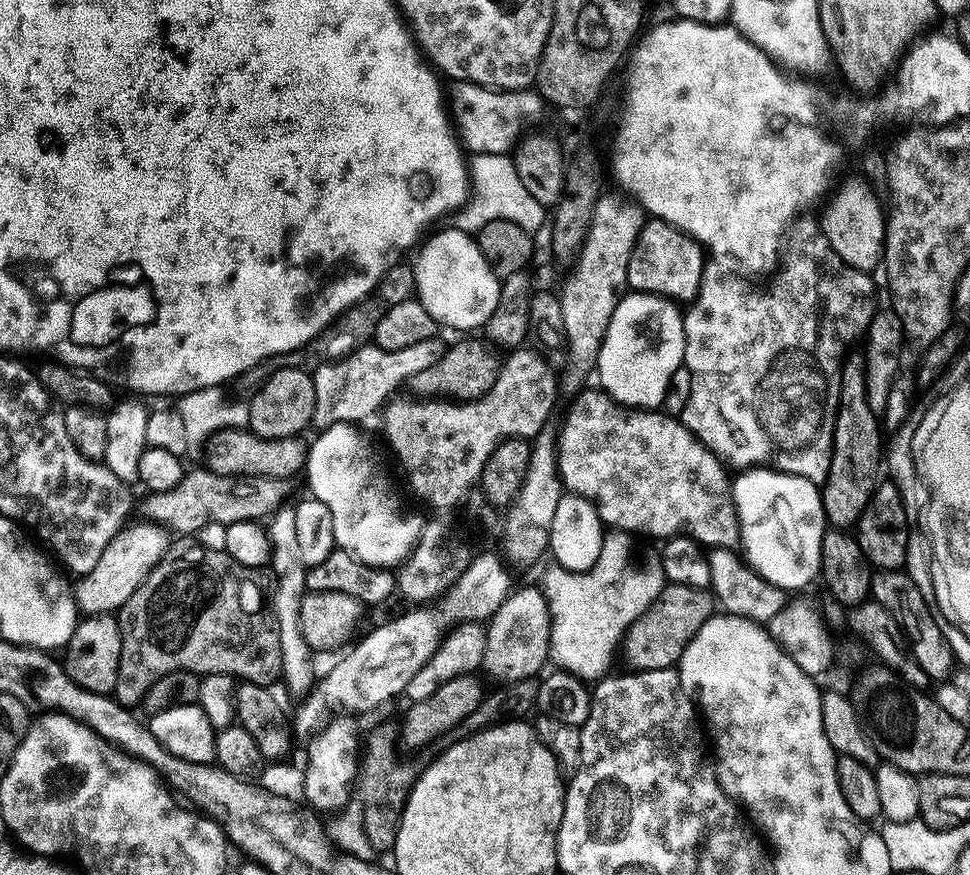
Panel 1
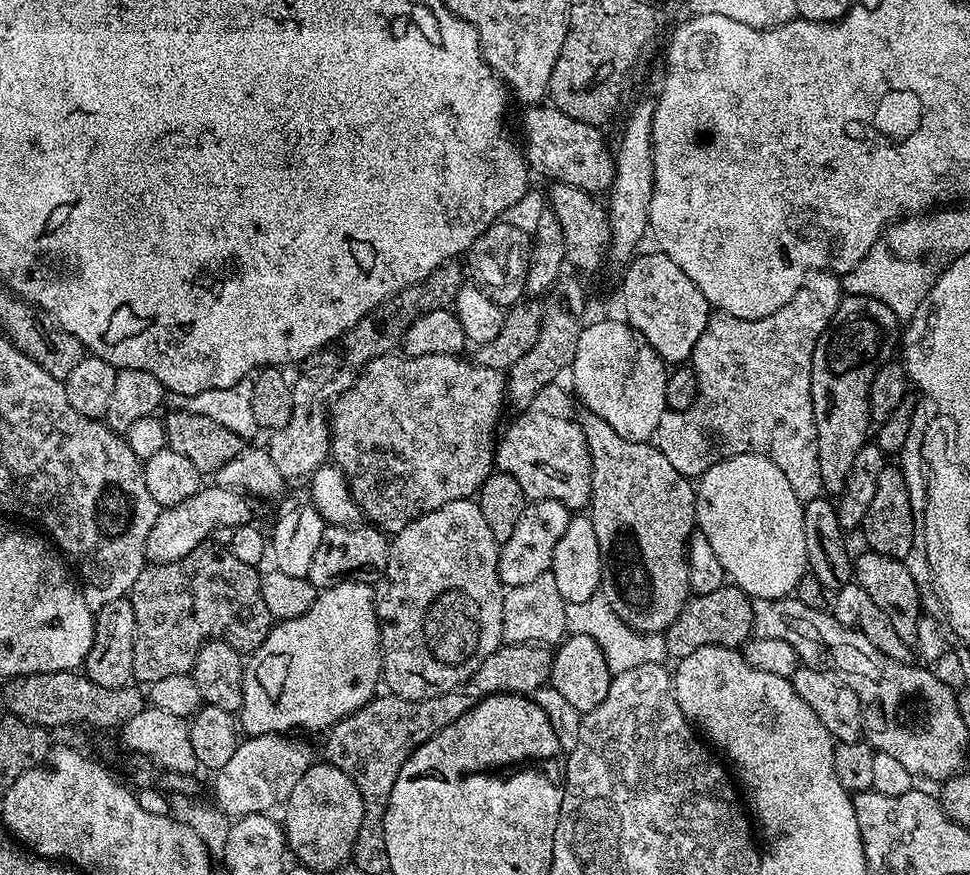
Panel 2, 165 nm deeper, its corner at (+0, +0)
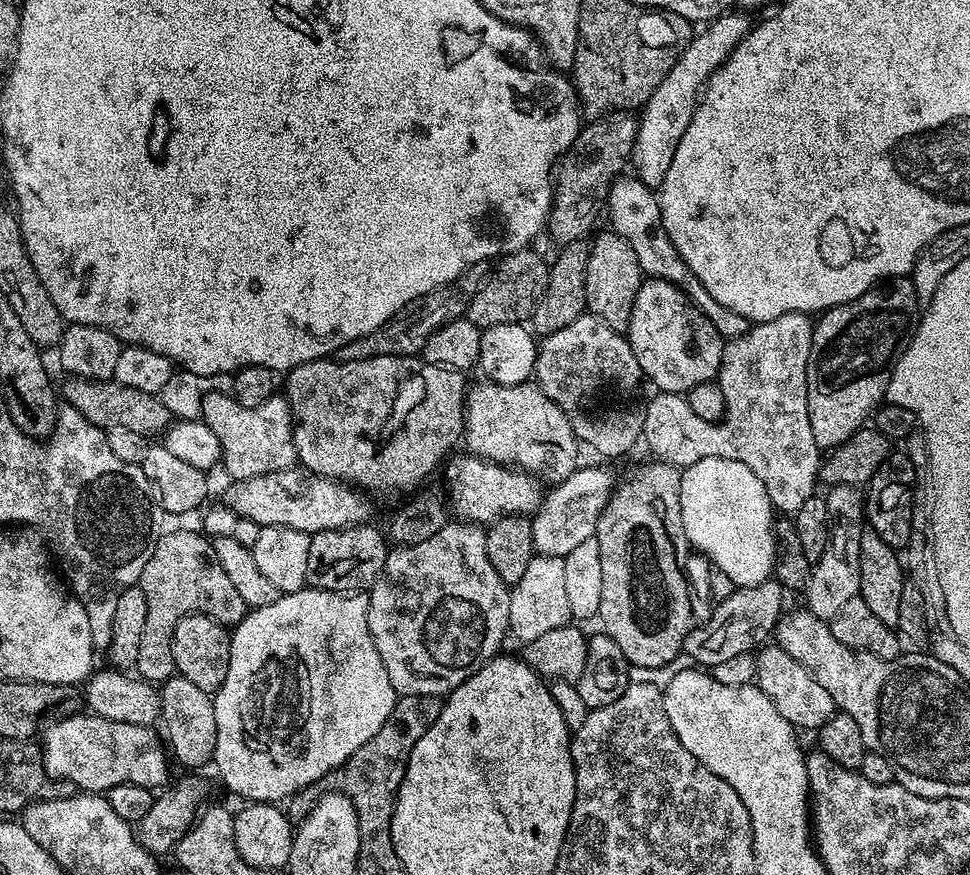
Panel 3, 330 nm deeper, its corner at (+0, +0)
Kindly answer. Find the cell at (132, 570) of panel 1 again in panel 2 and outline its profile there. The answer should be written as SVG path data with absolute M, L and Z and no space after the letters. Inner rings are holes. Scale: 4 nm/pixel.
M201 487L199 492L186 498L186 502L178 502L169 508L161 508L154 522L154 528L150 530L150 538L146 538L146 557L151 563L165 564L186 558L186 554L190 554L207 541L204 539L215 528L231 530L253 519L247 495L234 489L211 487Z

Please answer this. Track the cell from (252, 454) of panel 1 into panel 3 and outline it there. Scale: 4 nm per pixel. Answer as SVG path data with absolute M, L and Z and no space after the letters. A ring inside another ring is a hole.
M65 379L62 396L66 399L67 407L78 410L94 426L102 429L110 429L114 426L122 426L129 430L135 430L149 438L167 433L170 428L170 415L166 405L153 393L134 390L130 386L122 386L106 380L77 380Z

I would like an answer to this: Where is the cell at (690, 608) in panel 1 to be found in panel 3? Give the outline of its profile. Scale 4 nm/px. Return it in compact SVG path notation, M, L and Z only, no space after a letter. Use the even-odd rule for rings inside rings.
M769 578L753 588L737 588L730 598L715 605L705 624L697 623L684 639L684 652L696 660L697 665L711 666L726 662L738 654L746 654L759 649L764 640L773 635L776 623L785 611L784 588L775 579ZM764 640L764 641L763 641ZM705 664L705 665L704 665Z

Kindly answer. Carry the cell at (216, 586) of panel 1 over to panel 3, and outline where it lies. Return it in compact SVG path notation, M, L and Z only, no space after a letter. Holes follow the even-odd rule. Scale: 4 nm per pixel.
M196 532L157 535L154 554L150 554L150 562L146 562L138 581L142 594L146 594L146 626L142 630L142 646L138 646L135 671L149 682L163 682L176 672L172 639L183 616L211 616L222 625L235 626L250 611L248 604L242 602L242 594L234 590L226 570L213 558L212 540Z

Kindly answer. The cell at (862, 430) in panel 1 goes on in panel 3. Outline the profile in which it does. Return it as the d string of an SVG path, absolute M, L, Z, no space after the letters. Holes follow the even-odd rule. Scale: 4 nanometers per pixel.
M898 276L883 286L871 288L849 304L828 309L815 321L808 359L808 413L810 430L814 430L814 442L820 449L831 450L846 443L859 428L869 423L870 417L885 399L894 366L912 341L921 315L916 287L908 276Z

